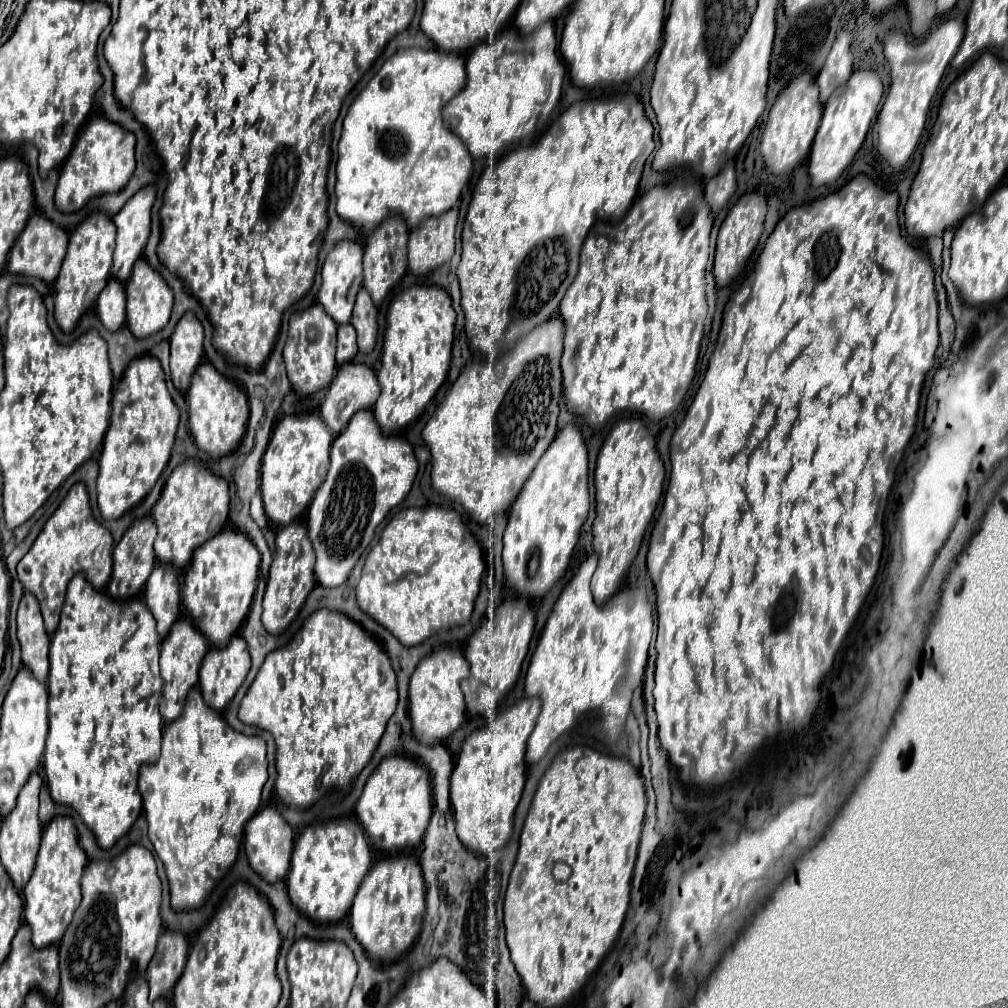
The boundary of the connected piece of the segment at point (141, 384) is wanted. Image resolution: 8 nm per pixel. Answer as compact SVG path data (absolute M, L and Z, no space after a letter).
M154 356L134 358L112 398L110 428L104 436L98 474L98 508L104 520L116 520L126 510L136 506L152 490L154 482L168 464L174 444L180 410L174 404L162 366Z

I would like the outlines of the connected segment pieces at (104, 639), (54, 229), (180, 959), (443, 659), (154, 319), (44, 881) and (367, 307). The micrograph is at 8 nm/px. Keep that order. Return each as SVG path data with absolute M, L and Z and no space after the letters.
M76 574L70 580L60 624L50 644L50 730L46 736L44 772L52 800L72 806L104 850L112 848L138 818L142 810L142 796L136 786L138 768L142 764L154 764L160 756L162 680L158 654L160 636L156 632L156 620L140 598L112 600L96 590L84 574Z
M32 214L24 232L20 234L20 240L16 240L16 244L10 250L8 272L30 274L30 276L42 278L50 284L50 282L56 280L56 276L60 272L60 264L64 260L66 246L68 246L68 234L60 226L56 226L52 220L48 220L42 214Z
M164 930L158 938L156 952L146 968L146 980L150 986L148 1000L154 1002L158 996L168 996L180 978L188 956L188 940L182 932Z
M438 648L418 662L414 674L410 676L408 712L412 720L412 732L420 742L442 742L466 720L466 705L460 682L468 678L469 674L470 664L458 648Z
M140 258L134 264L132 276L128 278L128 284L126 284L126 296L128 296L126 324L136 338L152 336L166 326L170 312L172 312L172 290L166 284L166 280L148 264L146 258Z
M70 816L52 818L42 830L42 842L36 856L34 872L24 886L24 920L32 930L32 944L46 948L58 944L64 936L74 910L80 904L80 878L88 858L78 844L78 832Z
M360 288L354 304L354 316L352 316L352 326L358 332L358 348L360 352L372 352L376 344L376 334L378 334L378 308L374 306L370 294Z

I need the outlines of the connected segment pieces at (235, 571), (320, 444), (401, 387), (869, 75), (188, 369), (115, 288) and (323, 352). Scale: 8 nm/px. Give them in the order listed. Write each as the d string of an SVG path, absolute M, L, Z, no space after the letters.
M234 528L222 530L194 552L190 568L184 574L182 604L192 620L196 620L196 628L200 628L214 646L224 648L224 644L240 630L252 604L258 568L260 552L244 532Z
M290 414L276 424L260 468L260 496L270 522L284 526L304 516L316 488L328 472L328 448L332 440L334 434L316 414Z
M412 286L392 302L386 316L382 354L374 366L382 388L374 404L374 418L384 434L416 420L444 382L452 356L454 324L456 312L444 288Z
M856 70L846 84L836 88L824 106L822 124L816 132L810 150L810 182L814 188L836 182L838 176L850 166L856 152L860 150L872 120L878 114L878 104L882 100L884 86L874 70Z
M186 312L170 336L170 378L180 392L188 390L192 372L202 362L204 330L194 312Z
M108 280L98 296L96 310L108 330L118 330L120 326L124 326L124 284L120 280Z
M320 304L310 306L306 312L292 314L288 340L284 346L284 362L288 380L298 394L312 394L330 384L336 372L336 322Z

